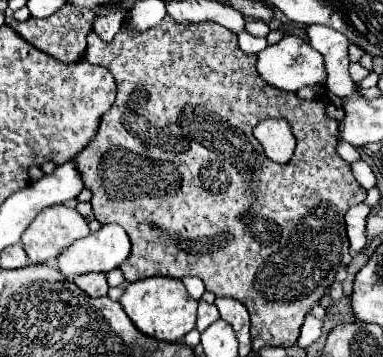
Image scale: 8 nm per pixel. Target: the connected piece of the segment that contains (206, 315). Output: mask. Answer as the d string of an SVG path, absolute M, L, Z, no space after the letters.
M200 300L198 304L198 322L196 322L196 330L204 332L212 322L216 322L220 318L216 304L208 304L204 300Z

